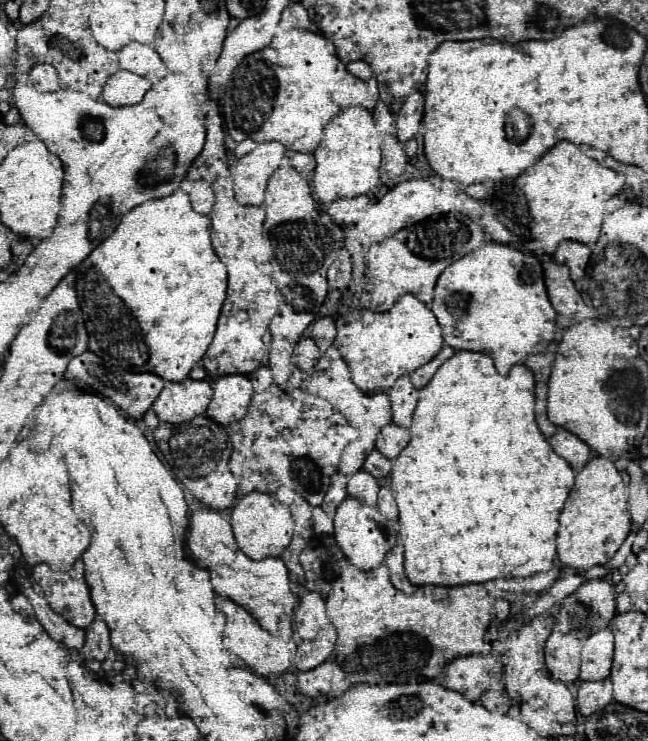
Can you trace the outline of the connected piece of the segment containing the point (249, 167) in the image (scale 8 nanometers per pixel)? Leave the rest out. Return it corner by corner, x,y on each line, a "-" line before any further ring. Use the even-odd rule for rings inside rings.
266,141
240,157
234,179
234,199
238,205
262,205
270,175
282,165
284,155
286,147
282,143

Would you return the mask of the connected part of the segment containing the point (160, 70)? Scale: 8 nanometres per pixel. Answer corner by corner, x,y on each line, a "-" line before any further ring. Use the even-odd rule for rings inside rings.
130,41
120,51
120,69
146,77
150,81
158,81
166,73
172,73
166,69
162,57
154,51
152,45
142,45
136,41

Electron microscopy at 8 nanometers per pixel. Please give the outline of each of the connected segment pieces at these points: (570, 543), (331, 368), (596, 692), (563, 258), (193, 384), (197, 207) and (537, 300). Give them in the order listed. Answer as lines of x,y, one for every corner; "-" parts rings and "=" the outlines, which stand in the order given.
596,455
576,475
574,489
560,513
560,531
556,535
558,557
564,567
580,573
594,565
606,563
614,557
632,527
628,515
628,493
618,469
606,459
=
332,347
330,351
326,351
326,353
320,357
320,361
314,365
314,369
310,371
310,375
302,381
300,389
302,389
304,393
312,393
312,395
316,395
316,397
326,399
328,403
332,403
332,405
340,411
340,415
344,417
344,421
350,423
352,427
356,427
356,429
360,431
360,439
344,447
342,459
340,459
340,465
338,465
338,471
336,471
334,477
332,477
332,485
330,485
330,489
328,489
328,493
326,493
326,499
324,499
324,505
322,505
322,509
332,517
334,511
338,509
338,505
340,505
340,503
344,501
344,497
346,497
346,487
348,487
350,475
362,469
362,465
364,465
368,453
374,449
374,443
376,443
378,433
380,433
386,425
392,423
390,397
388,397
386,393
368,393
368,391
358,389
358,387
352,383
352,379
350,379
350,369
348,369
348,365
346,365
342,353
340,353
336,347
=
608,677
600,681
582,681
582,689
578,689
576,705
582,715
588,715
592,709
608,703
612,699
612,683
=
562,241
554,253
554,259
570,269
570,275
574,281
578,281
582,267
590,255
590,245
578,243
578,241
=
184,379
180,383
166,381
162,393
154,399
152,411
160,421
171,425
187,423
210,405
212,387
206,381
=
194,181
190,187
190,201
192,201
192,209
200,215
208,215
212,201
214,201
214,191
206,181
=
484,243
452,263
438,279
430,311
444,331
452,331
488,353
500,375
510,365
520,364
536,343
548,341
548,335
554,333
554,309
546,295
540,259
524,257
507,244

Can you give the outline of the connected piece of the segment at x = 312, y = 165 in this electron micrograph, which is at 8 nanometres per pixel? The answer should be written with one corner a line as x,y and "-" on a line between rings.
288,151
288,157
292,161
292,165
302,171
302,173
312,173
316,169
316,159
310,153
296,153
296,151

